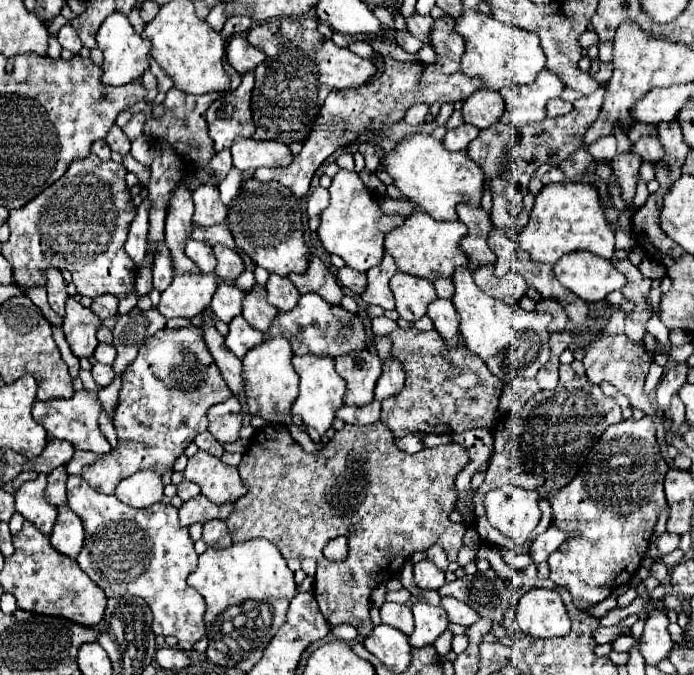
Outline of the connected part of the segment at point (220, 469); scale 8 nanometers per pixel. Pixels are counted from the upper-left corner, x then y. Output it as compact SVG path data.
M198 451L188 459L184 477L198 483L202 495L218 505L226 501L236 501L238 497L242 497L242 493L246 493L238 469L222 463L218 457L206 451Z

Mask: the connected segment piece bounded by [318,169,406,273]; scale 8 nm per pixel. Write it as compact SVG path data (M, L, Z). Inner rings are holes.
M340 169L330 185L330 205L320 215L318 237L328 253L336 253L356 271L366 273L370 267L376 267L382 261L384 237L388 231L400 227L406 219L400 215L384 215L378 207L378 201L370 197L370 191L360 181L356 171Z

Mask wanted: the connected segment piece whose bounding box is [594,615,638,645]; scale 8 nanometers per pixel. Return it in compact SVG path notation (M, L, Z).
M628 615L622 623L618 623L618 625L614 625L614 627L600 627L596 633L594 633L594 637L596 637L596 641L602 645L602 643L612 643L614 639L618 639L620 635L624 635L624 631L628 629L628 627L632 627L634 623L636 623L636 619L638 619L638 615Z

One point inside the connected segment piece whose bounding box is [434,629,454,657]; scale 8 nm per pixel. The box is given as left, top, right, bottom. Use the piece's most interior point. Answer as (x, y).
(442, 644)

